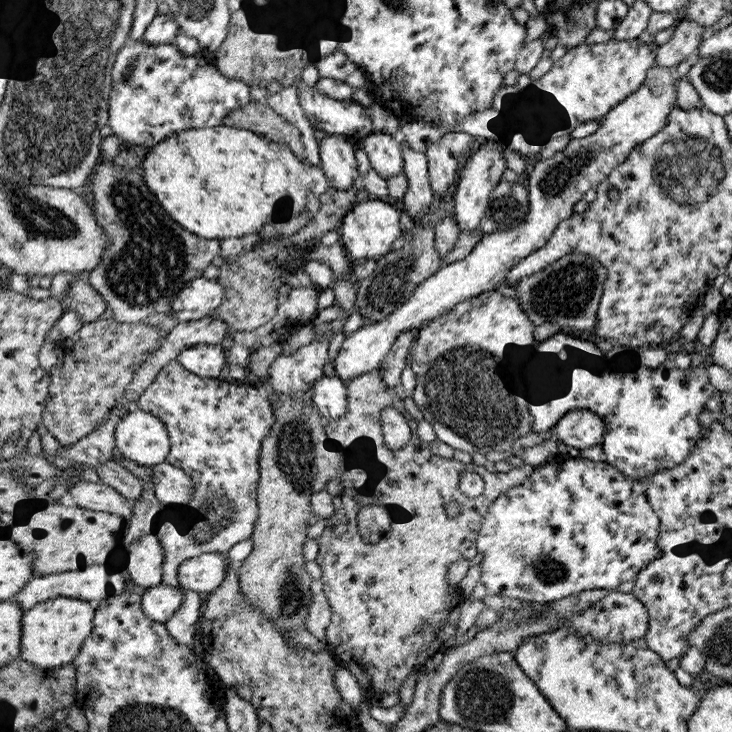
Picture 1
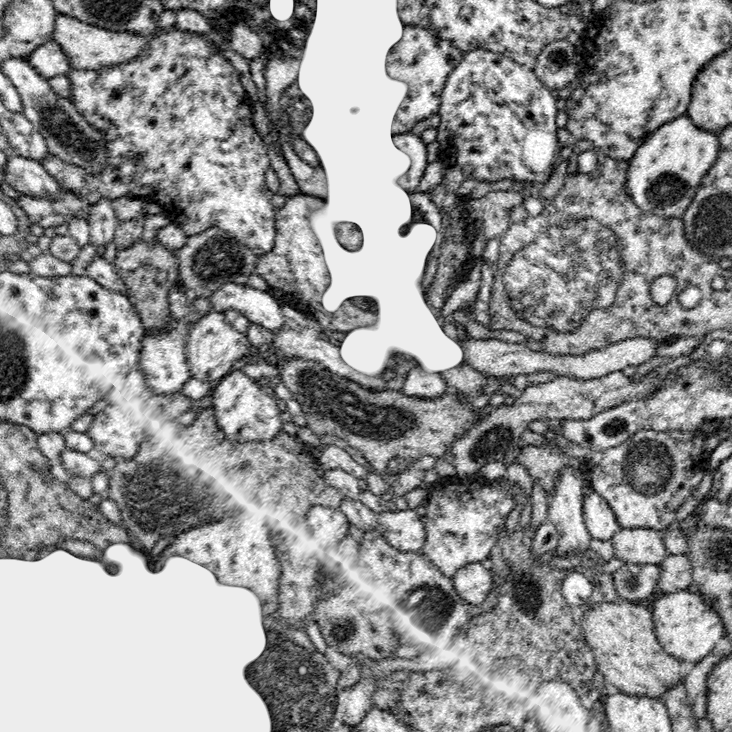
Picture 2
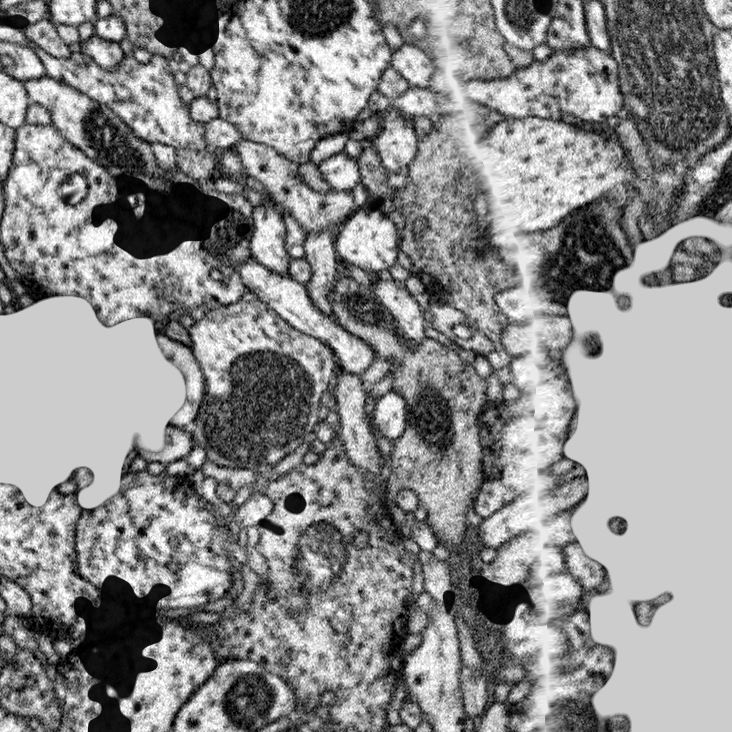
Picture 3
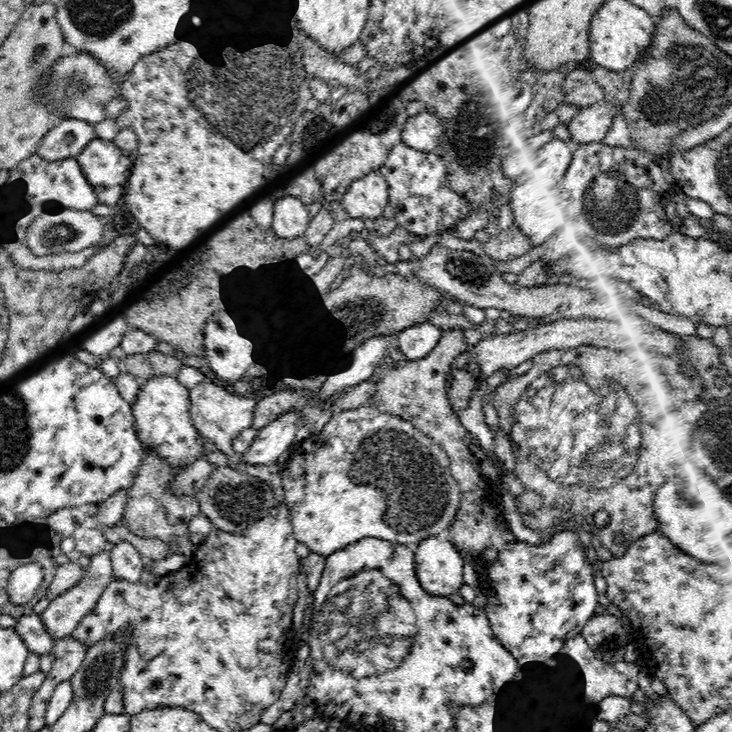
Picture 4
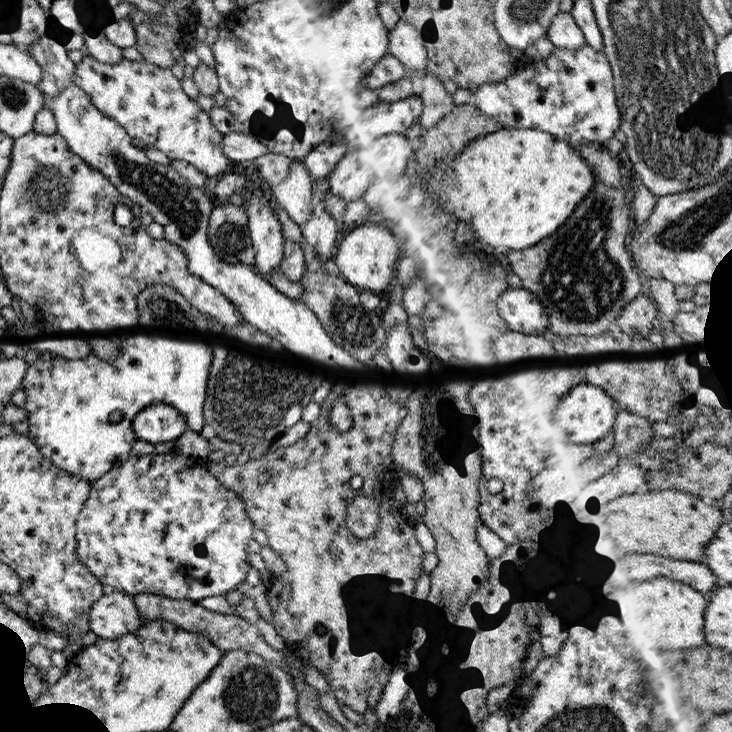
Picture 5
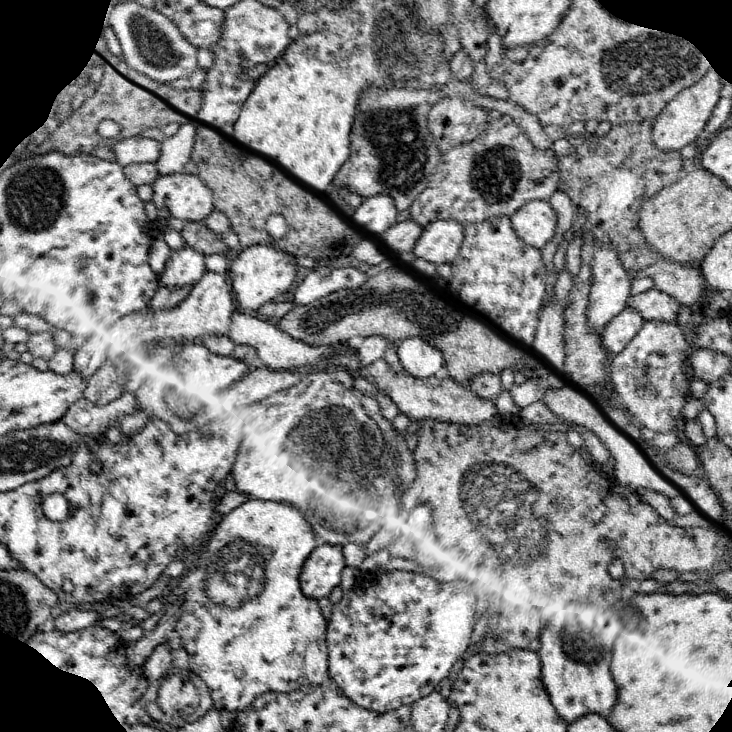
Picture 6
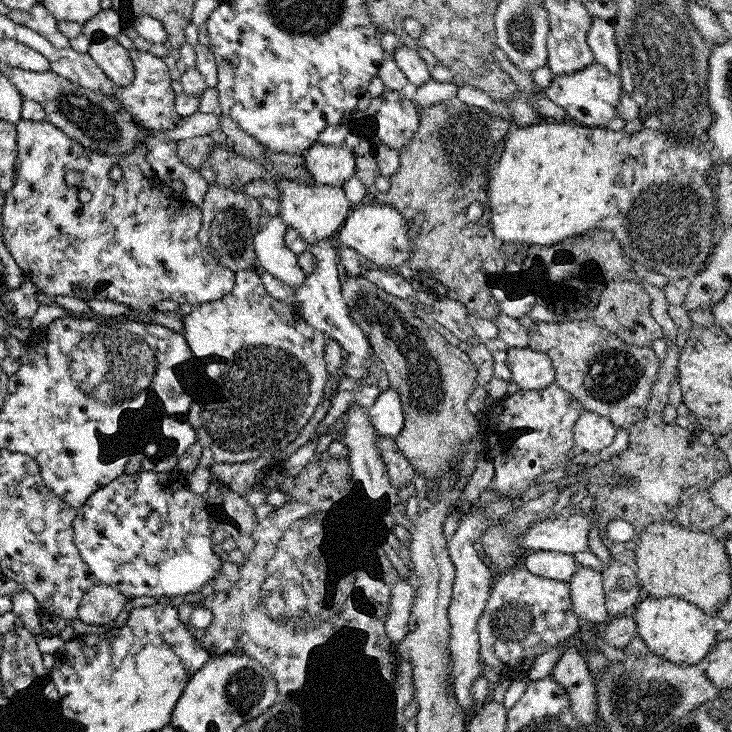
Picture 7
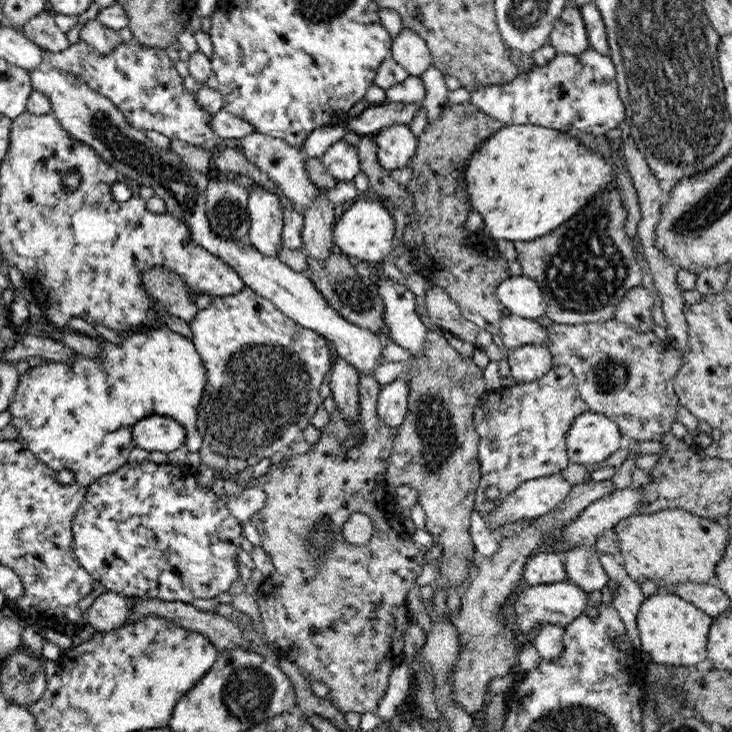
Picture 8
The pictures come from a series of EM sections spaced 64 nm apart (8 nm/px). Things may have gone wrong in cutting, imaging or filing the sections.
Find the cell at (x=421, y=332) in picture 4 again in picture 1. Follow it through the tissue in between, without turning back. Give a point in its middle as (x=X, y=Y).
(x=330, y=395)

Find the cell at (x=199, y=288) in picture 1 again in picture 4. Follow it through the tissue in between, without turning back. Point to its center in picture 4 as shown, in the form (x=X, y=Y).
(x=292, y=217)

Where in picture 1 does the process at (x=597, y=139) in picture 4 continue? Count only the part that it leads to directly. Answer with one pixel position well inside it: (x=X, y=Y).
(x=145, y=562)

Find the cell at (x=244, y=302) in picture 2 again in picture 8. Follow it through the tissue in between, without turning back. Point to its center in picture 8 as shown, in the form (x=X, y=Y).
(x=263, y=208)

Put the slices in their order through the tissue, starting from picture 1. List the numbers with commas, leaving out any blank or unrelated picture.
1, 5, 8, 3, 6, 7, 2, 4

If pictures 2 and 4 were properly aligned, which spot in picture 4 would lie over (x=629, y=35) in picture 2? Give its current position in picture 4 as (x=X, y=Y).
(x=682, y=653)

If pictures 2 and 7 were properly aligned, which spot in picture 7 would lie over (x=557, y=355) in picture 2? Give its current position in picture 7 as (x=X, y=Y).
(x=386, y=553)

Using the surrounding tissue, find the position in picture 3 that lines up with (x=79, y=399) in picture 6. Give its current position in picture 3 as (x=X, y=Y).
(x=174, y=147)

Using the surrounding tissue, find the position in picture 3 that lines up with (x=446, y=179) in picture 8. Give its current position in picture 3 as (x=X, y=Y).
(x=448, y=188)

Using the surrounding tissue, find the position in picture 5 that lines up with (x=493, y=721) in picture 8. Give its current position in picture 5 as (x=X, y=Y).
(x=497, y=726)

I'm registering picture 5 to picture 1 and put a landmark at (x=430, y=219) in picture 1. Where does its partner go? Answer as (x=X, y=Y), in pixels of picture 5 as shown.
(x=305, y=246)

